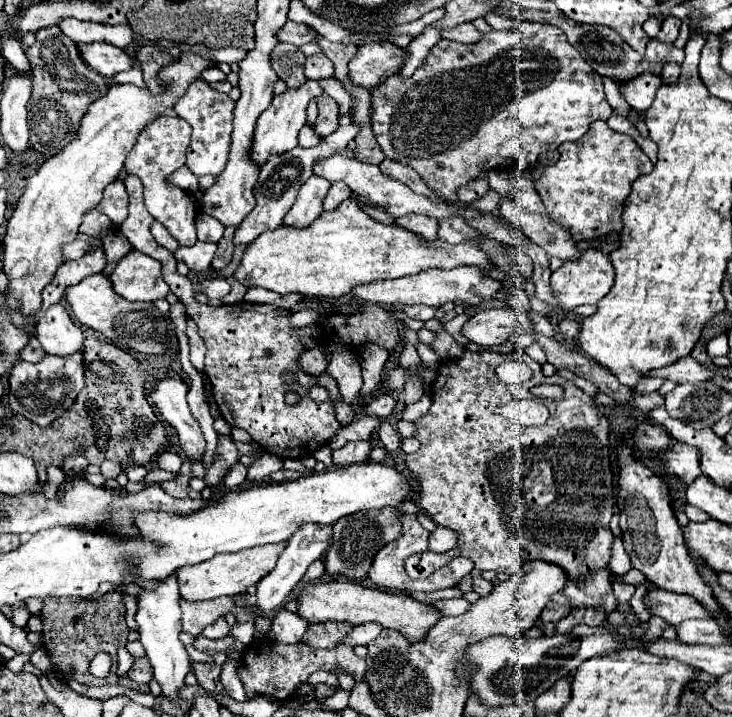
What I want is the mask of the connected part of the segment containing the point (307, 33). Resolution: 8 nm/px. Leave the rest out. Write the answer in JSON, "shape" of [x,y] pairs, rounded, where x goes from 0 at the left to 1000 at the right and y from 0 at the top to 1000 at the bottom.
{"shape":[[[391,29],[385,43],[380,43],[380,57],[391,57],[391,60],[399,60],[399,63],[410,66],[413,60],[429,57],[429,43],[423,38],[418,38],[418,35]]]}

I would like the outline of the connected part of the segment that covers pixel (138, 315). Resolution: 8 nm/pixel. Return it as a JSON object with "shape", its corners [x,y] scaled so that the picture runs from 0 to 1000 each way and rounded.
{"shape":[[[131,381],[90,403],[90,420],[98,428],[101,442],[128,462],[139,464],[148,476],[158,478],[161,484],[175,484],[178,490],[197,492],[197,495],[216,495],[230,487],[230,448],[227,442],[210,428],[210,423],[191,423],[191,420],[172,420],[161,414],[153,403],[153,395],[145,384]]]}

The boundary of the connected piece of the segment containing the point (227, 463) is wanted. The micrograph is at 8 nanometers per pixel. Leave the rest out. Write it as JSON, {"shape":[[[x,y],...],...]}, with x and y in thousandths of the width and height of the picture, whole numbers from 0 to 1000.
{"shape":[[[298,607],[298,629],[295,629],[295,643],[290,651],[281,654],[281,676],[298,676],[303,671],[303,665],[311,660],[311,654],[325,643],[325,626],[320,621],[320,615],[309,607]]]}

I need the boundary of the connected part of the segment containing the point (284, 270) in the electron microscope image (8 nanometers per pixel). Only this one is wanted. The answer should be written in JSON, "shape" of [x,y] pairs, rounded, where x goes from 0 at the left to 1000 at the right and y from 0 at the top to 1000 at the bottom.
{"shape":[[[473,278],[456,294],[443,294],[423,317],[361,322],[336,344],[320,389],[336,400],[358,400],[383,411],[402,406],[418,414],[462,417],[478,411],[495,395],[541,389],[585,375],[620,375],[626,370],[650,370],[664,384],[669,361],[653,347],[650,336],[615,342],[598,333],[585,339],[544,314],[522,314],[505,305],[484,278]]]}

